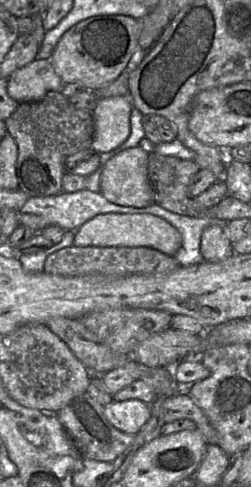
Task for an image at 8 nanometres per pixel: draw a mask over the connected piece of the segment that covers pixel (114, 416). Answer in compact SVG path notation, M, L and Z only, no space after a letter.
M137 399L112 400L105 406L106 419L117 429L136 435L151 417L150 405Z

